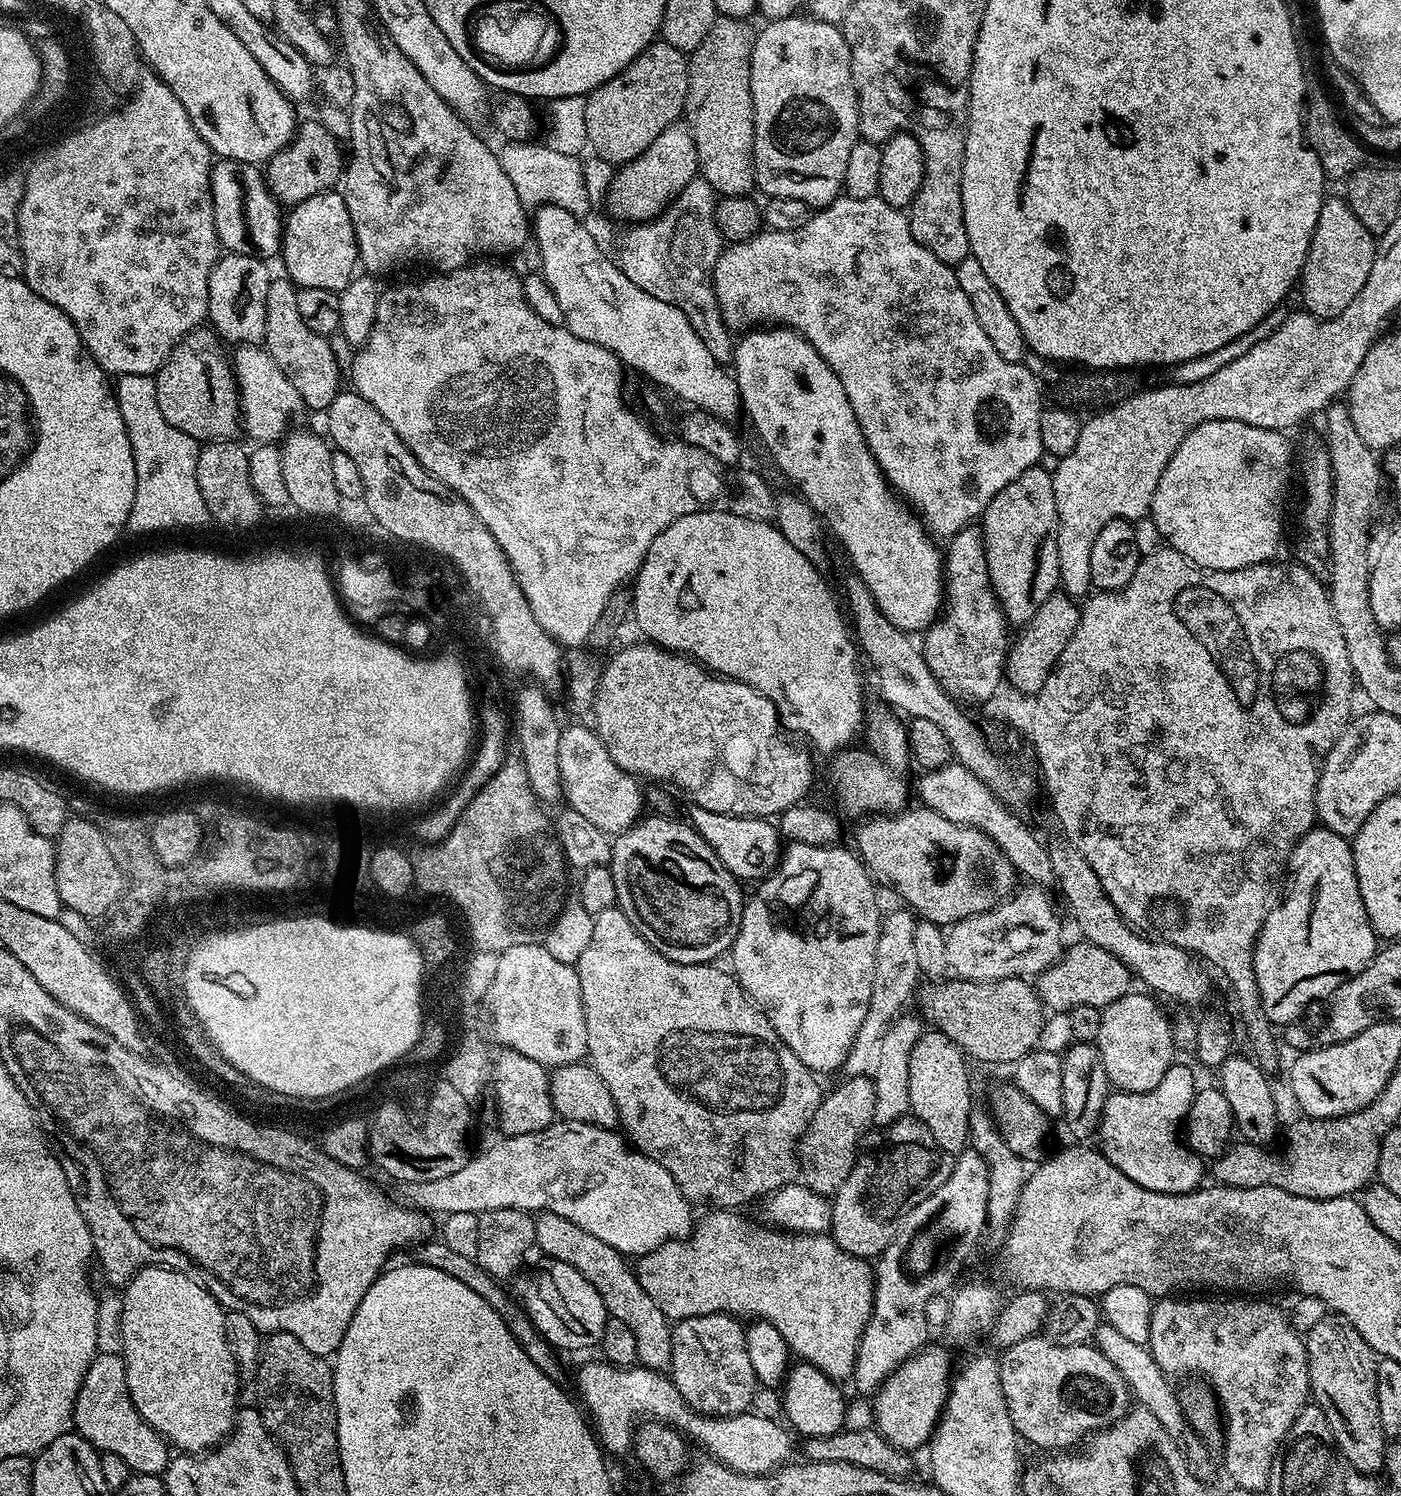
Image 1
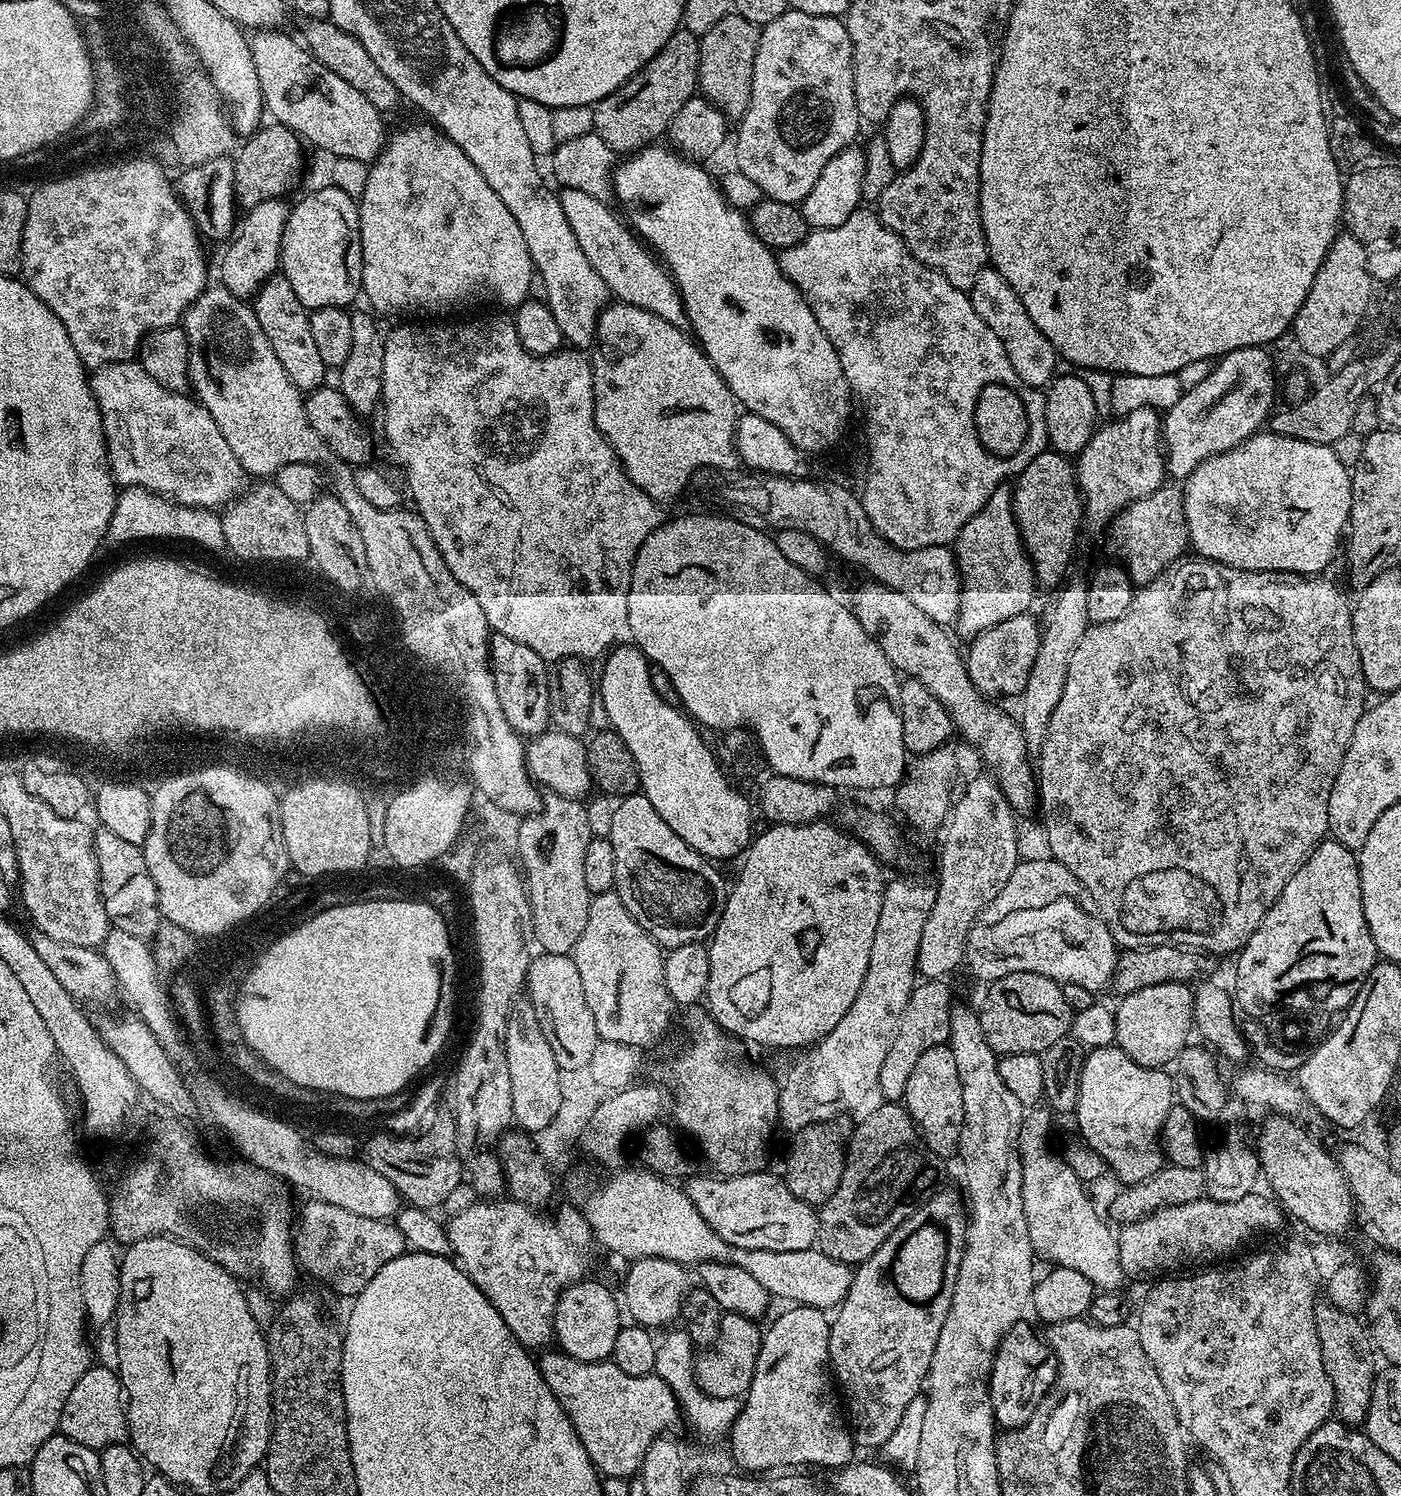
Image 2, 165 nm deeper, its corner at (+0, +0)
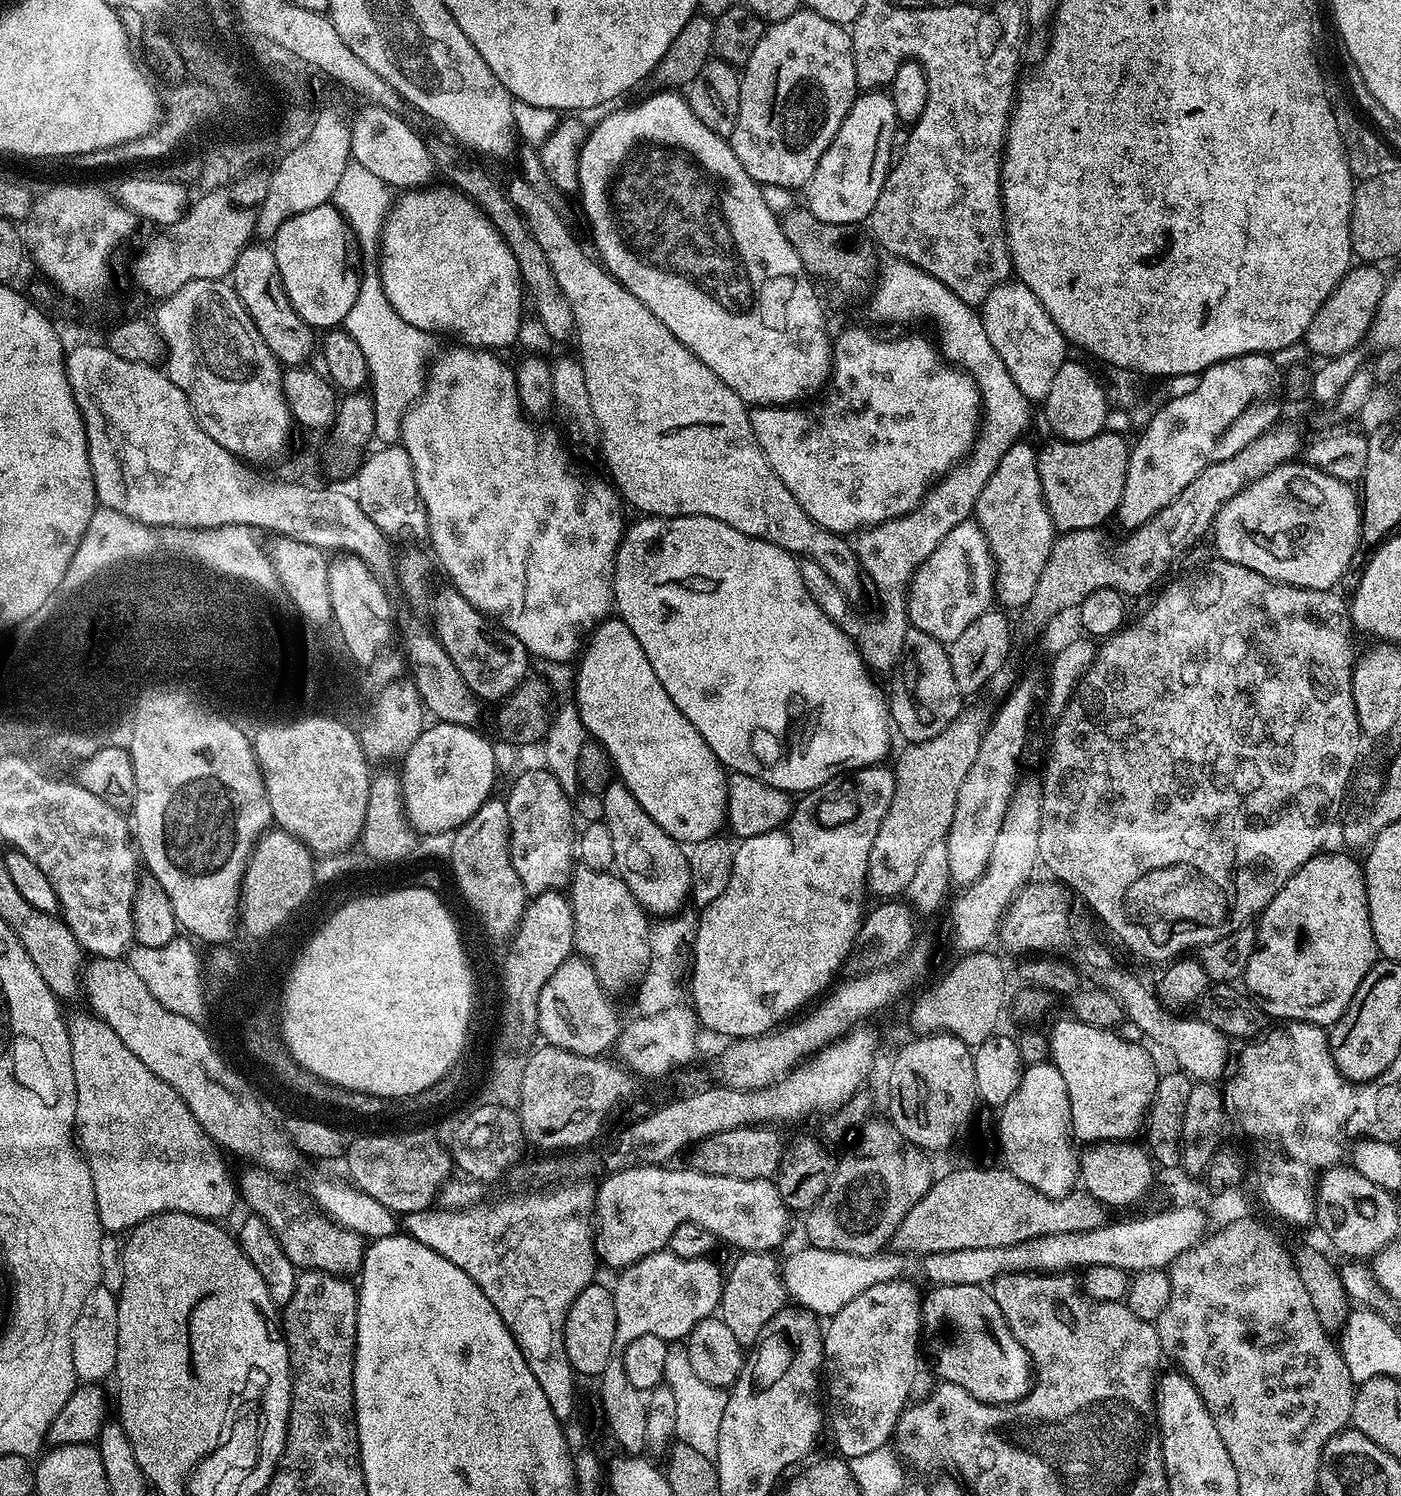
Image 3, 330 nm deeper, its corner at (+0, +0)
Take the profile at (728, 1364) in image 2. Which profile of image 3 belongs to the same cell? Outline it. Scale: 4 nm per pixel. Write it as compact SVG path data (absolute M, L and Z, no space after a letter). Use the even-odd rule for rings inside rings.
M740 1252L737 1257L732 1269L726 1272L718 1318L742 1346L752 1346L762 1334L766 1322L786 1307L790 1297L784 1286L781 1261L776 1261L772 1252Z

